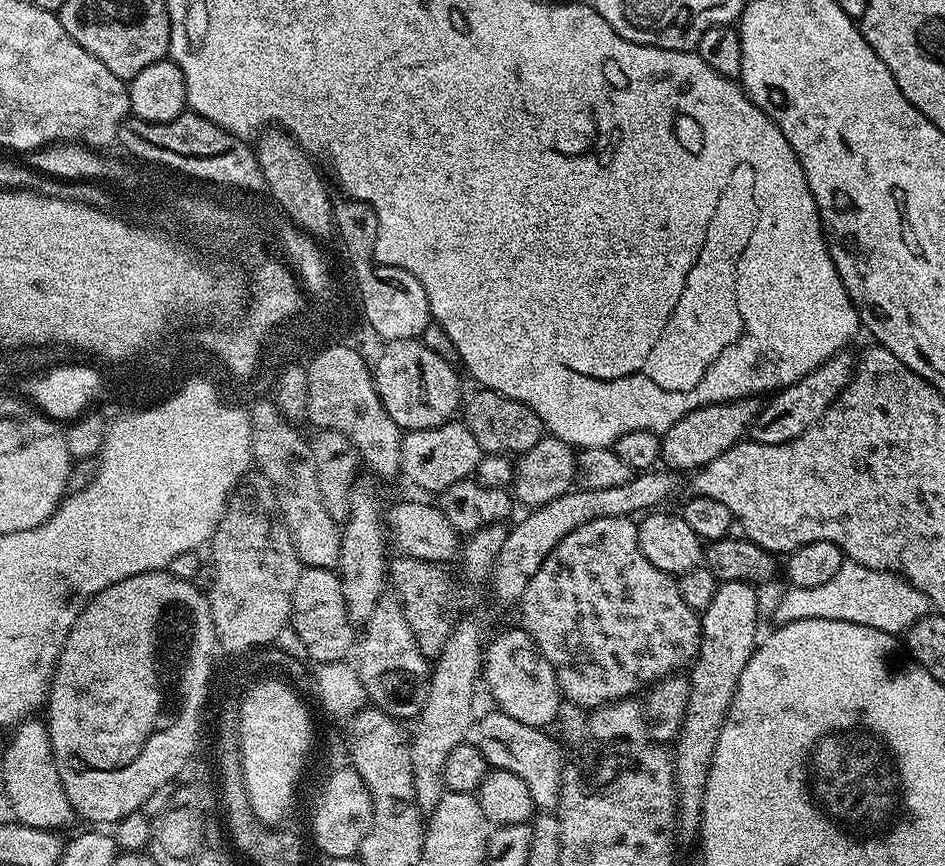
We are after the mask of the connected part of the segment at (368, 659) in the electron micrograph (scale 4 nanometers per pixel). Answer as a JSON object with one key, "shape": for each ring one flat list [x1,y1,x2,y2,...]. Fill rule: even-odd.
{"shape":[[386,592,380,596,370,618,362,626,357,654,356,669,368,700,396,719,415,719,425,700,430,664,414,638,403,604,395,595]]}

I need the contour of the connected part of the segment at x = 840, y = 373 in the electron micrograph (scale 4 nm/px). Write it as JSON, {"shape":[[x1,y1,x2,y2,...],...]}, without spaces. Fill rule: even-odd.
{"shape":[[848,350,836,352,829,360,822,362,822,366,818,366,798,382,788,388,779,389,771,398,765,399,761,403,758,418,754,418,750,429,751,443,778,446,810,430,810,426,814,426,814,422,818,422,818,418,826,414,828,407,840,397,844,387,852,380,857,357,850,353]]}

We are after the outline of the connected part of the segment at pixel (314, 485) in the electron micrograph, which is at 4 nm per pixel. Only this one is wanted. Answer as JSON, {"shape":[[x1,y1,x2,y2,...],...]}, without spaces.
{"shape":[[275,399,260,400,251,405,252,417,252,459,255,467,274,486,274,494,278,498,280,513,284,516,284,525,288,528,290,542,294,546,296,556,304,568,336,568,338,550,340,549,341,525,330,514,326,502,322,498,322,490,318,487,318,466,314,466,314,454,309,437,299,432,297,425,287,420,278,410]]}

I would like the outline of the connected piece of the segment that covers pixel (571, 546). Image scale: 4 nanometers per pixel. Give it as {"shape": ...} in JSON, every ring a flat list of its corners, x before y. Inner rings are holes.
{"shape":[[619,516,594,518,594,522,578,526,554,546,518,602,519,623,550,662,563,699,585,710,611,706,635,697,635,692,643,693,657,680,687,669,700,651,700,616,686,606,677,577,658,570,642,554,636,525,635,519]]}

